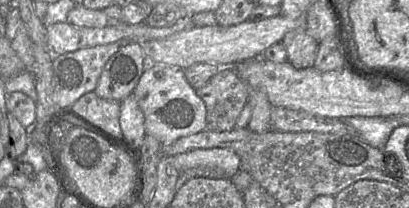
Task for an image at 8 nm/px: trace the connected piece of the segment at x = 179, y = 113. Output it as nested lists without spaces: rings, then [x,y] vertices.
[[[161,63],[148,64],[133,94],[144,114],[145,133],[155,137],[162,145],[206,129],[205,103],[188,83],[182,68]]]

